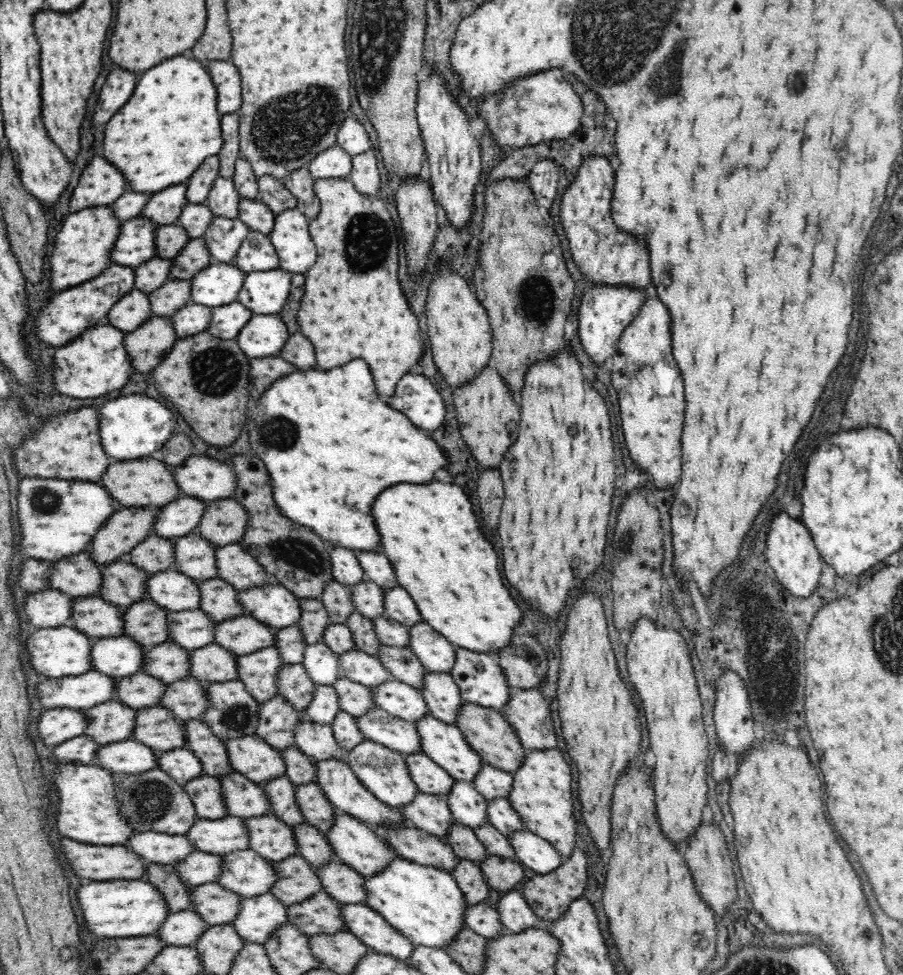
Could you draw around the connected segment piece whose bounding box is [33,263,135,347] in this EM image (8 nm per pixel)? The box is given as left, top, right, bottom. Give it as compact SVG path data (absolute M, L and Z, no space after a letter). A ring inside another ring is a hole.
M113 263L100 276L88 282L82 282L78 286L58 291L35 318L33 328L38 340L52 347L64 346L76 340L84 330L105 324L110 308L122 296L126 296L130 290L134 289L134 269Z

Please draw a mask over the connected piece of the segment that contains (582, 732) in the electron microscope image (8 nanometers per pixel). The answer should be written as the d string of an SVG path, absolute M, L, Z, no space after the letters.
M580 594L563 621L566 623L561 634L559 649L561 662L557 680L558 713L560 730L567 744L567 752L578 770L578 792L581 813L596 847L602 851L611 845L611 800L616 786L616 776L626 770L626 762L636 758L640 746L640 721L638 708L632 700L626 683L621 681L616 657L606 629L606 616L600 598L596 594Z

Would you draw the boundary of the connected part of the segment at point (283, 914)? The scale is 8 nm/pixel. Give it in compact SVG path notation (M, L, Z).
M270 893L241 898L240 910L232 925L244 940L262 945L276 928L289 922L286 910L287 907Z

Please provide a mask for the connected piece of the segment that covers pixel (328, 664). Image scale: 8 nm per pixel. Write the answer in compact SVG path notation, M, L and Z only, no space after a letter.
M322 642L306 645L302 665L316 684L332 686L343 676L338 655Z

